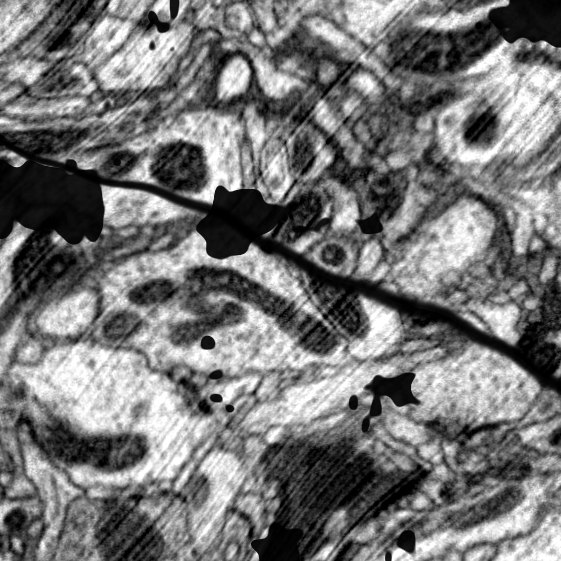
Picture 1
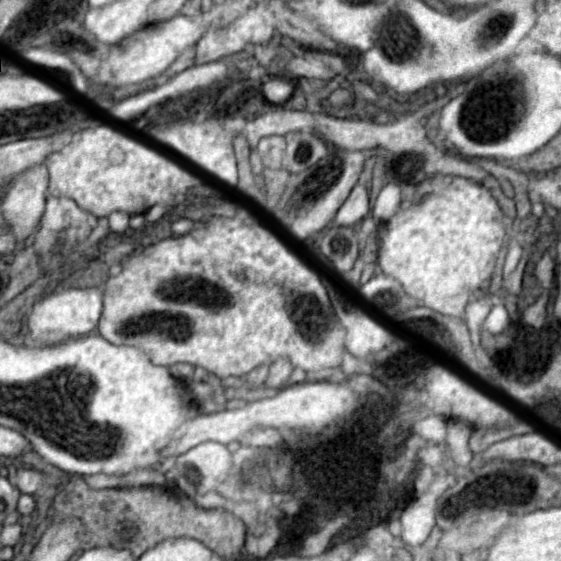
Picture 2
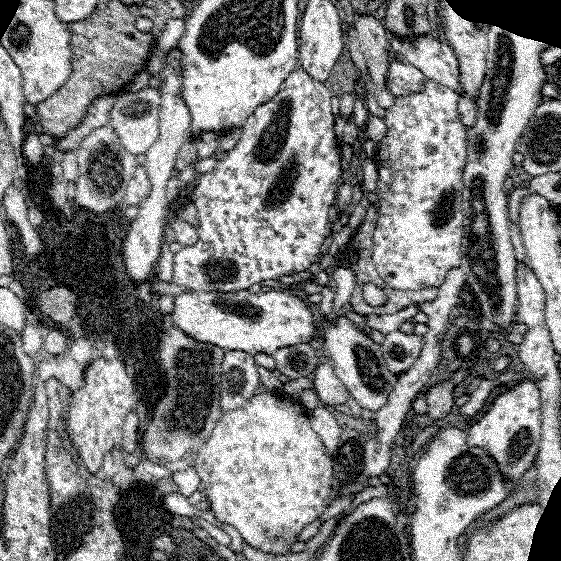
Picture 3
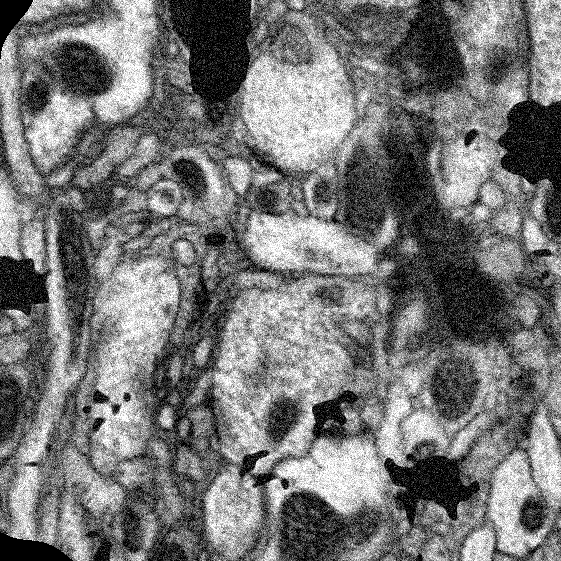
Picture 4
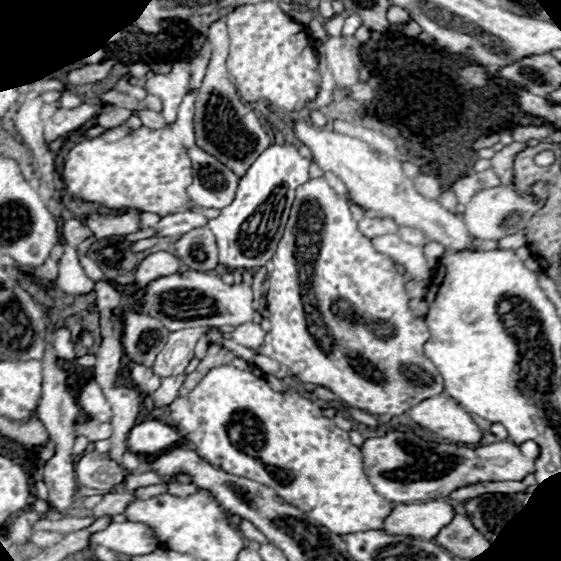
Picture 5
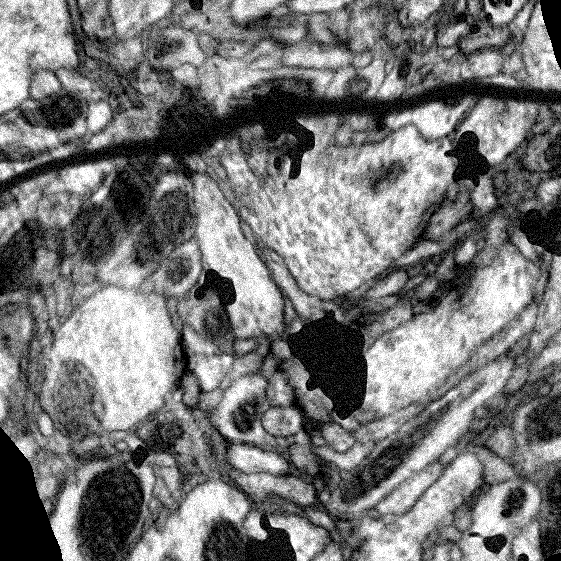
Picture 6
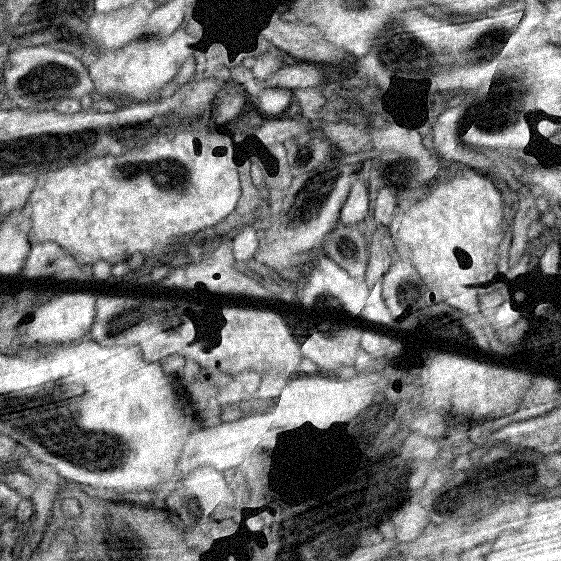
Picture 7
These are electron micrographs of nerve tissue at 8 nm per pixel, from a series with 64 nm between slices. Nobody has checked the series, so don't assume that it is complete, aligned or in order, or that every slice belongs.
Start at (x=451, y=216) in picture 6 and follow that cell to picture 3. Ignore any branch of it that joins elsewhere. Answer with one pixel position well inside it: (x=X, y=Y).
(x=344, y=132)

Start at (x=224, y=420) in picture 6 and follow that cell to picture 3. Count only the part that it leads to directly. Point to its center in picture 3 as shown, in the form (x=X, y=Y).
(x=358, y=365)

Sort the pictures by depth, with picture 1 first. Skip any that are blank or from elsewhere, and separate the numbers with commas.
1, 5, 7, 2, 3, 4, 6

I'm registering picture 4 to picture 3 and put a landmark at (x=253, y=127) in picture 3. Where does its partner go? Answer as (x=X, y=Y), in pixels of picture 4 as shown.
(x=306, y=429)

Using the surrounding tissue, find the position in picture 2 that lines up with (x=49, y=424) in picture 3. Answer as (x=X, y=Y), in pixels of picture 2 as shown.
(x=506, y=438)

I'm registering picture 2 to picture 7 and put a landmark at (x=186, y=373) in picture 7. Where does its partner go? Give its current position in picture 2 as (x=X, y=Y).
(x=195, y=377)

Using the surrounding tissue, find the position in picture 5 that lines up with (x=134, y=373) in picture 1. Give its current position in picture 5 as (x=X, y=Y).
(x=443, y=342)

